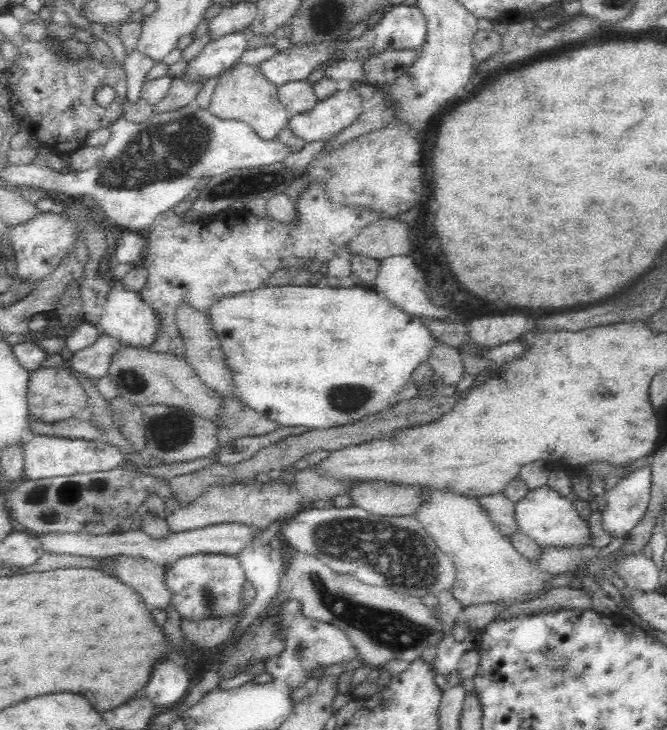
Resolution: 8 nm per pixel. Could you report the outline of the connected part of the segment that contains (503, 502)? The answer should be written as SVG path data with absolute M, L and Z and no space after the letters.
M500 492L480 497L479 503L502 536L510 539L514 538L514 534L518 534L515 502L510 501Z

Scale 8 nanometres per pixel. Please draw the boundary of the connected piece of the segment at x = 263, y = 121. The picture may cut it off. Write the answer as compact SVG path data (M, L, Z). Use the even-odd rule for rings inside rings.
M258 64L232 66L218 78L208 110L218 117L246 121L261 138L274 140L281 131L288 129L287 120L290 117L287 109L279 101L278 88L274 82L266 78Z

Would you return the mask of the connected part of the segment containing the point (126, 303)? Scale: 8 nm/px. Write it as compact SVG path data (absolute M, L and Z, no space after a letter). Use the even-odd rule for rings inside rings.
M114 281L108 292L105 306L98 320L104 335L117 340L127 347L148 349L158 338L160 324L152 305L148 304L139 293L126 290L119 281Z

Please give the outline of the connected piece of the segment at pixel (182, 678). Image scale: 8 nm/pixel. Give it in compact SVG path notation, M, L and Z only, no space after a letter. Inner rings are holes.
M162 664L158 672L154 672L154 680L146 686L146 694L157 711L171 709L182 704L190 688L190 674L184 666L178 664Z

